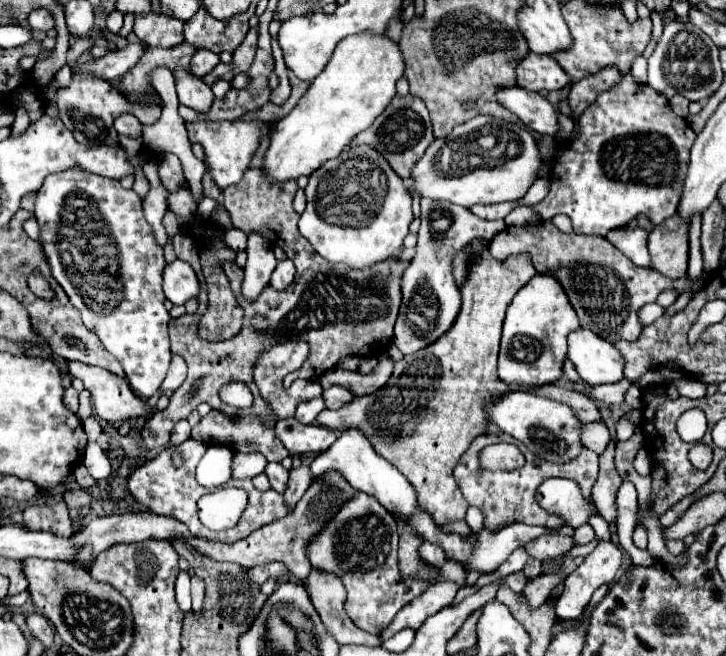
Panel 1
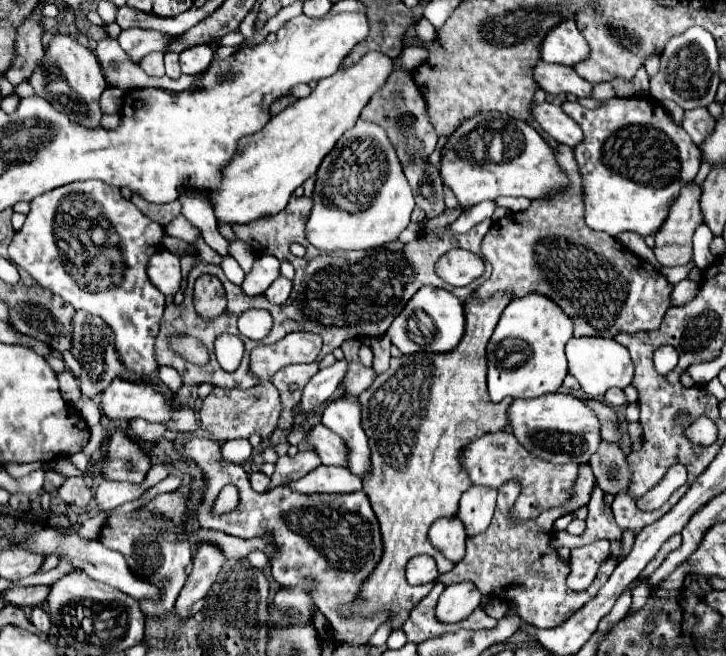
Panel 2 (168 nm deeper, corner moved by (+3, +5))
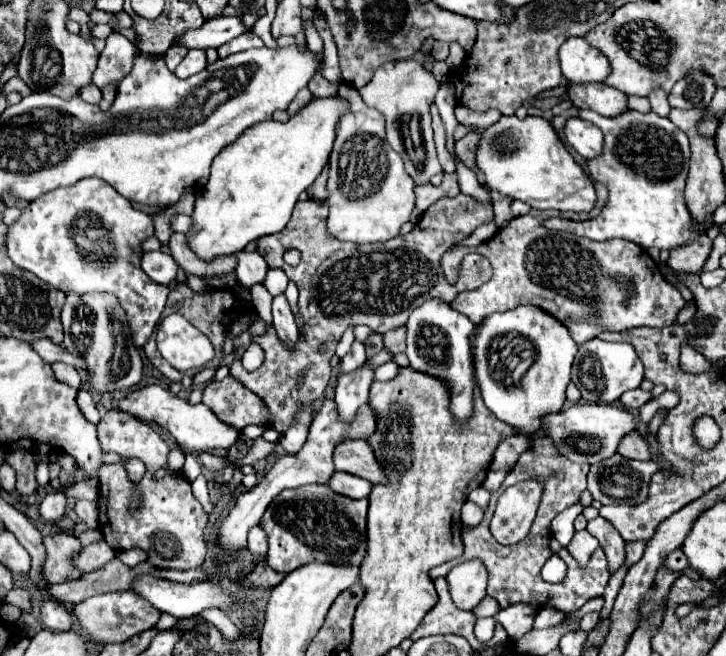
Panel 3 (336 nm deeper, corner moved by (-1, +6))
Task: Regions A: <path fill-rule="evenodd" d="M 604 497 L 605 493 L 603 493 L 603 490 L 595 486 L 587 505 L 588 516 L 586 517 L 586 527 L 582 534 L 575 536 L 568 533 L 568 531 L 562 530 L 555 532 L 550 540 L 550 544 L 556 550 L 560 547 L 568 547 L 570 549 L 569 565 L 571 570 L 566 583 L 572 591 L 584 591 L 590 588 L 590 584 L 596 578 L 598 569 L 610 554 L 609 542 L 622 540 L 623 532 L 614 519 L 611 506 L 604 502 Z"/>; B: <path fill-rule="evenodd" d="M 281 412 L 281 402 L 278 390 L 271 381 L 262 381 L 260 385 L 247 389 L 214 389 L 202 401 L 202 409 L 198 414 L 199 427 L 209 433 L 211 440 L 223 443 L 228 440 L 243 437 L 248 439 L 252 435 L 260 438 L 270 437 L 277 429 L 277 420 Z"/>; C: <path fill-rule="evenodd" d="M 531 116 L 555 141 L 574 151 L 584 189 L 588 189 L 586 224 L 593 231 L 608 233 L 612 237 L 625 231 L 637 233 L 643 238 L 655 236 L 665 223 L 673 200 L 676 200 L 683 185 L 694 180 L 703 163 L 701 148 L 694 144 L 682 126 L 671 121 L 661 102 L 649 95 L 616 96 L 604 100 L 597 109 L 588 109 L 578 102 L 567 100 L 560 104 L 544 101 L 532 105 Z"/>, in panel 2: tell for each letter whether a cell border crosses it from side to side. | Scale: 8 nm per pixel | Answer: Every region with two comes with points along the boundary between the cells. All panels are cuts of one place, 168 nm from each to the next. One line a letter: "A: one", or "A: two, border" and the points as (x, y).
A: two, border (608, 542), (601, 538), (570, 549)
B: one
C: two, border (560, 104), (560, 107), (583, 132), (583, 138), (573, 150)

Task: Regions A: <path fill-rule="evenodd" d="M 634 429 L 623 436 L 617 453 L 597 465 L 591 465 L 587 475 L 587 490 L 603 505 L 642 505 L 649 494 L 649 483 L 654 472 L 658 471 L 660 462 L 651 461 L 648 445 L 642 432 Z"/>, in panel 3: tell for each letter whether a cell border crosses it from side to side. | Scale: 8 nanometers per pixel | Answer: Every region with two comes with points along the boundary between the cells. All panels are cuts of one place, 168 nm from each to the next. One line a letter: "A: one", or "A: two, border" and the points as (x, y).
A: two, border (617, 453), (619, 452), (628, 458), (650, 461)

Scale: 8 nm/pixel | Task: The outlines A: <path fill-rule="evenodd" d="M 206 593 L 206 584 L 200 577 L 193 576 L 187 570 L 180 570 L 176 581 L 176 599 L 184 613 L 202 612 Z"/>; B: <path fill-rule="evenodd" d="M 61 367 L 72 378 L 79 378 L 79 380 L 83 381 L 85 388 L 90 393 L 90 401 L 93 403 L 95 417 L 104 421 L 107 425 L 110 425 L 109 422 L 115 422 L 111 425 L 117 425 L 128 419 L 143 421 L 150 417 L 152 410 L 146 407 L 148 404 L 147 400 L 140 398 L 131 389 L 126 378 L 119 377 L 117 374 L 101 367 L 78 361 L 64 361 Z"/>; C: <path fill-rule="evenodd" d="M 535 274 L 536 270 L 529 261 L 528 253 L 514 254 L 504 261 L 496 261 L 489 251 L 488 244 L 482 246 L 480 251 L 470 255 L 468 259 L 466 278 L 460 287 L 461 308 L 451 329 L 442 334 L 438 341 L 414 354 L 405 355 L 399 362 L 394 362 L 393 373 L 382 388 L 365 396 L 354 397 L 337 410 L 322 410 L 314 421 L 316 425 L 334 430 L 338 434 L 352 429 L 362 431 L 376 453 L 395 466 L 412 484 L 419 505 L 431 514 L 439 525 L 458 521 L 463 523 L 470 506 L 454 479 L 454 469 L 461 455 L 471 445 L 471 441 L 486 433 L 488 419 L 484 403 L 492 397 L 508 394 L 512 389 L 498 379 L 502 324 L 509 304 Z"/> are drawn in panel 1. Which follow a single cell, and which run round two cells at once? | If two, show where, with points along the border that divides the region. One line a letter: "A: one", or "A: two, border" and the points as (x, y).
A: two, border (191, 574), (189, 577), (189, 595), (192, 610)
B: one
C: one

